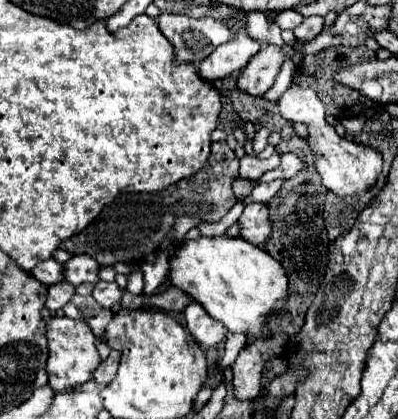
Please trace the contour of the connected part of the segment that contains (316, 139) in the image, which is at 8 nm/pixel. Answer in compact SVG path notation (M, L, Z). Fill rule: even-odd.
M292 85L280 99L280 115L288 121L300 121L308 127L308 147L314 153L314 167L322 177L322 183L336 195L348 197L348 195L362 195L364 191L370 189L370 185L378 179L382 171L382 155L378 149L356 143L356 141L346 141L338 137L334 127L326 121L324 115L324 105L318 99L318 95L310 89L302 89L298 85Z

